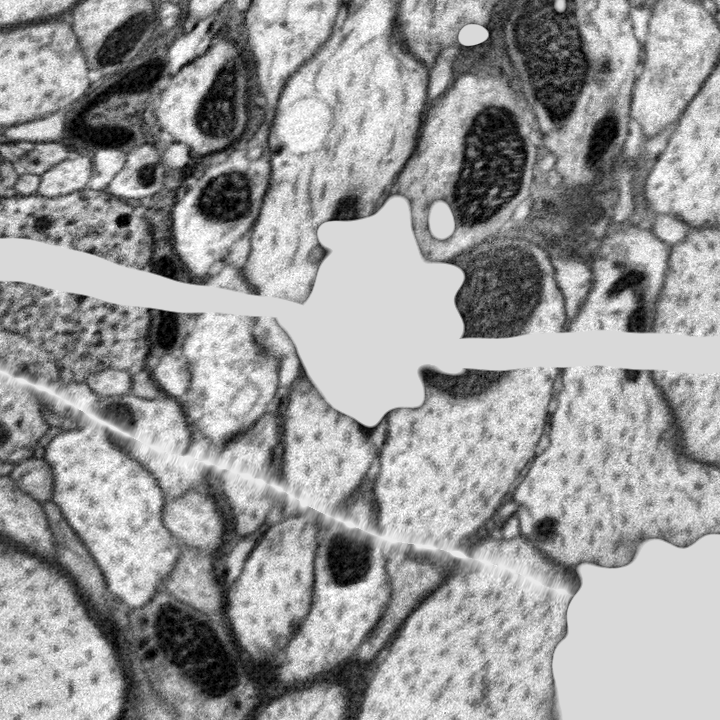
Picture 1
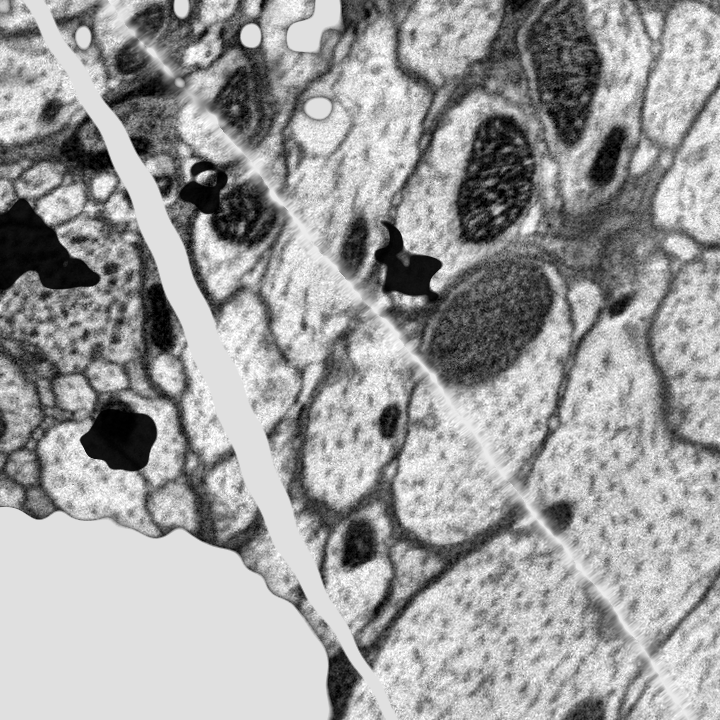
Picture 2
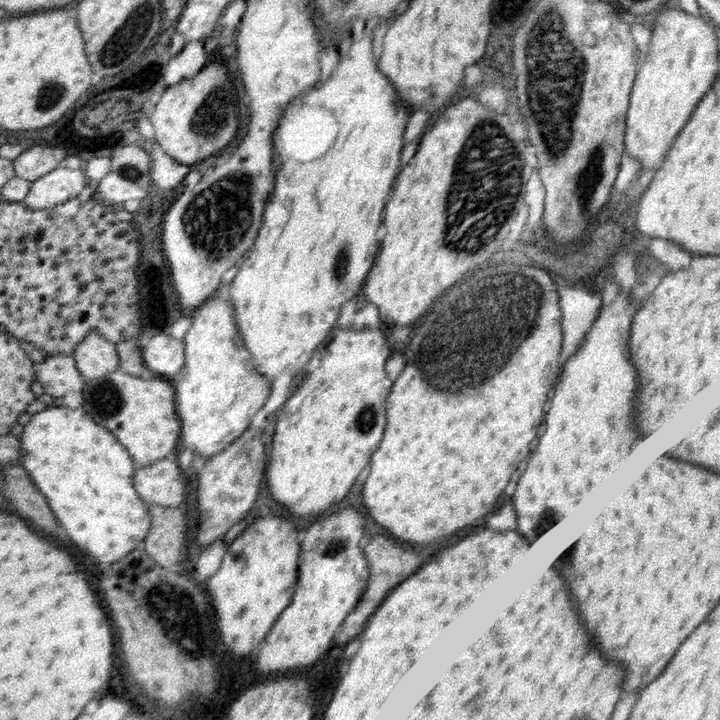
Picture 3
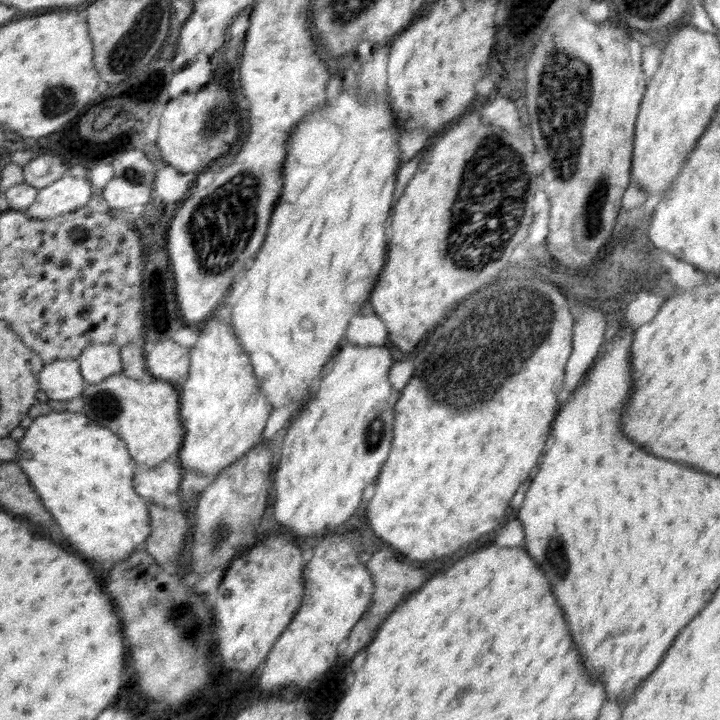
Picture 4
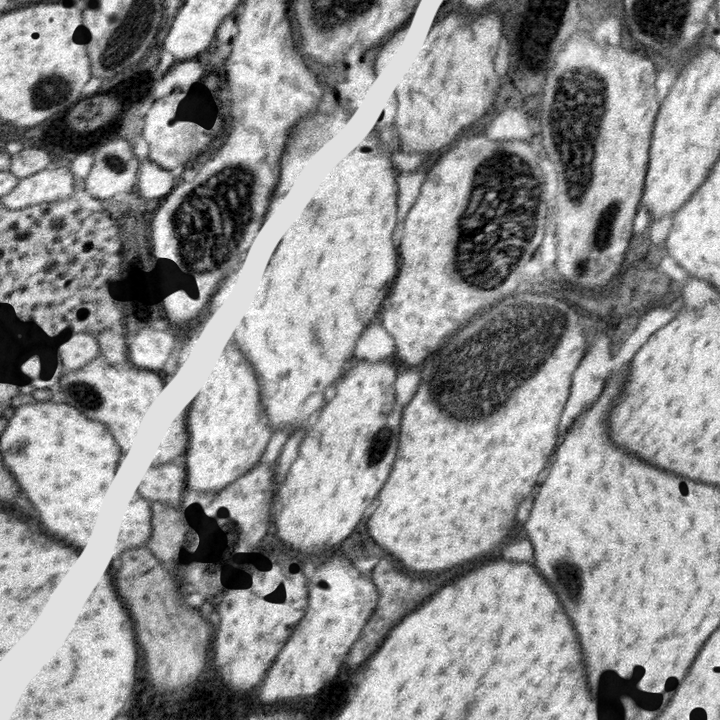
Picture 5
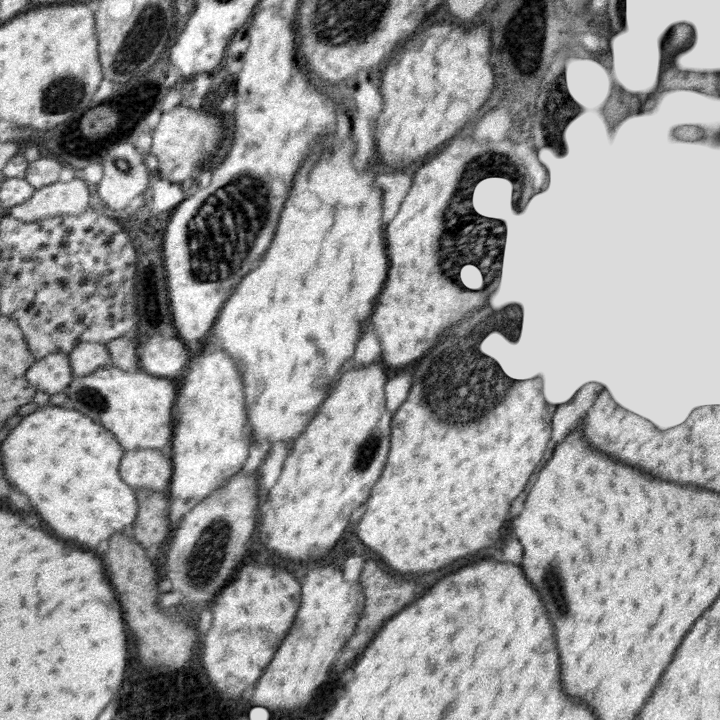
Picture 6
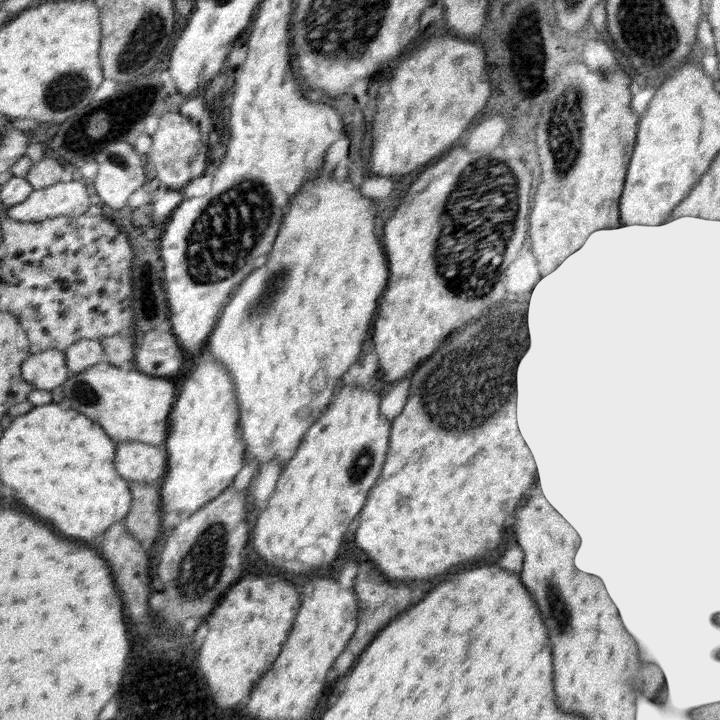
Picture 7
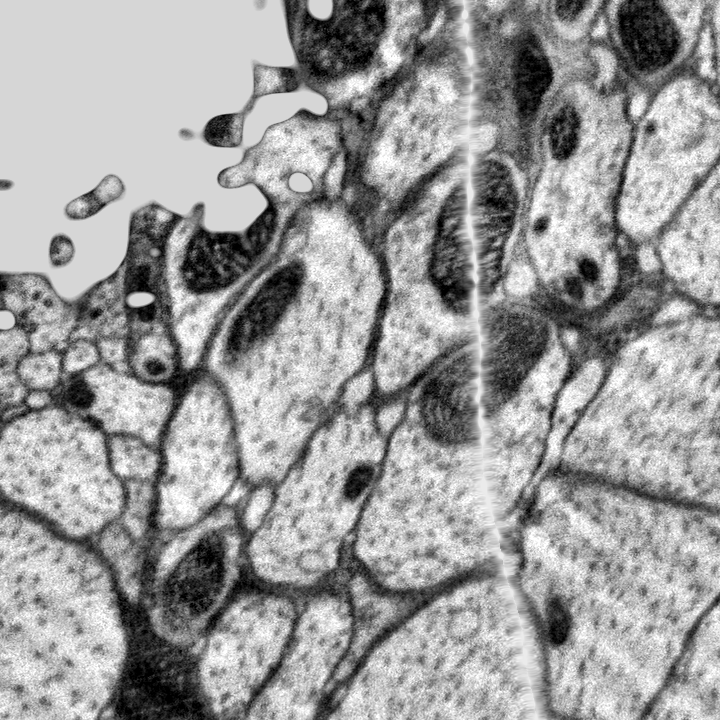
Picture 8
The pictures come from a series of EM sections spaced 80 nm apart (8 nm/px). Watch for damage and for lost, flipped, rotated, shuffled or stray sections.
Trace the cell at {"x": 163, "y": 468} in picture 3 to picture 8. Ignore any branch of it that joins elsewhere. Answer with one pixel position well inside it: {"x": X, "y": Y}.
{"x": 131, "y": 459}

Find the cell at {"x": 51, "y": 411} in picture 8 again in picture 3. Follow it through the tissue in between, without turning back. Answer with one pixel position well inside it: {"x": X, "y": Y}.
{"x": 84, "y": 471}

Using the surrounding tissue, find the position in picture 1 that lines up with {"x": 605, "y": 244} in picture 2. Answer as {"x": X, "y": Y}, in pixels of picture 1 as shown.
{"x": 597, "y": 235}

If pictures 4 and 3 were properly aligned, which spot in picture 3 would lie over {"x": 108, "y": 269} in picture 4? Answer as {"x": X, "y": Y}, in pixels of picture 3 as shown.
{"x": 98, "y": 260}

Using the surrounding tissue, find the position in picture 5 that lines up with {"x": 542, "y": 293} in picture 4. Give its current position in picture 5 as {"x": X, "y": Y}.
{"x": 554, "y": 301}

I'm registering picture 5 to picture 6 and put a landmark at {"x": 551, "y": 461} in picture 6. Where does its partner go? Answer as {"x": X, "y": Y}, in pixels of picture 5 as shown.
{"x": 558, "y": 465}

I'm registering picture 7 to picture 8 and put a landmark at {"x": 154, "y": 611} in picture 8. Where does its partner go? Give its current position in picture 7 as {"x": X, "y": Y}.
{"x": 153, "y": 606}

